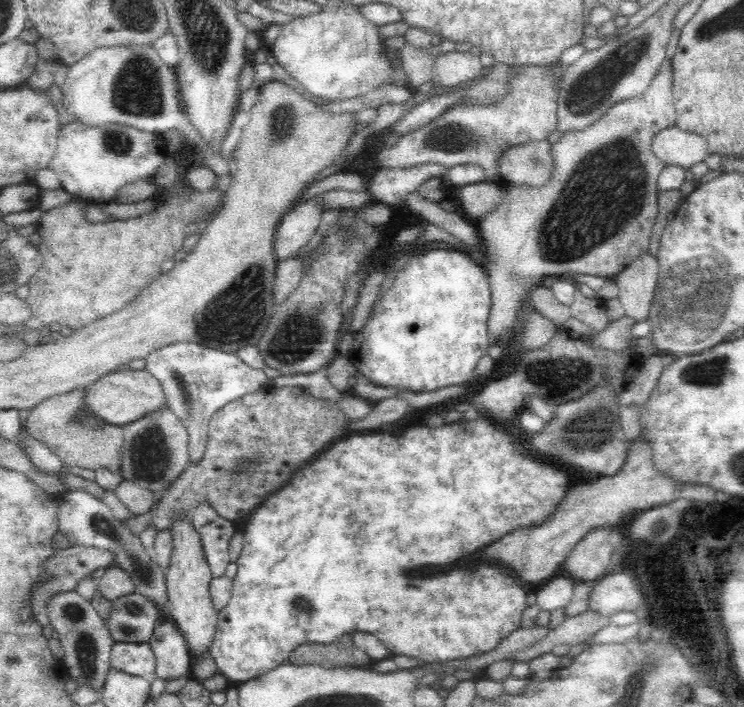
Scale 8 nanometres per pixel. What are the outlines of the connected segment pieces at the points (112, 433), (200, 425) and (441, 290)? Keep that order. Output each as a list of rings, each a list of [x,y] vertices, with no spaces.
[[[84,388],[46,398],[30,409],[24,426],[32,437],[42,441],[64,465],[96,470],[109,468],[121,472],[123,454],[123,426],[106,423],[84,407]]]
[[[178,342],[158,348],[145,360],[145,369],[162,385],[167,406],[188,431],[190,463],[197,463],[204,456],[212,415],[226,403],[264,388],[268,381],[263,370],[250,368],[236,353],[195,343]]]
[[[454,249],[428,250],[420,256],[414,255],[400,271],[371,317],[353,334],[352,365],[376,386],[396,386],[412,392],[476,382],[478,376],[474,368],[492,346],[487,329],[491,293],[482,265],[475,262],[472,255]]]

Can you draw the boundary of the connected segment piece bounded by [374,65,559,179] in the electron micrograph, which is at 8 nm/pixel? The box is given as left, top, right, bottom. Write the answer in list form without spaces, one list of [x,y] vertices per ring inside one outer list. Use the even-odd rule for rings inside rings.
[[[518,65],[515,67],[517,73],[511,80],[507,88],[507,95],[495,103],[484,105],[474,105],[474,103],[458,103],[437,116],[428,124],[417,128],[408,134],[402,134],[395,145],[378,147],[378,152],[374,156],[378,169],[405,169],[418,166],[424,163],[443,164],[451,167],[457,164],[477,164],[485,169],[489,178],[499,176],[498,158],[500,154],[518,144],[548,139],[548,136],[557,130],[557,98],[559,92],[554,87],[554,79],[550,75],[550,67],[536,65]]]

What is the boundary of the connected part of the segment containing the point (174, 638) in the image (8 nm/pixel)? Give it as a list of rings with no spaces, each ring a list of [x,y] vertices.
[[[160,619],[148,643],[156,657],[156,678],[166,679],[167,682],[181,676],[192,679],[191,654],[184,635],[173,620]]]

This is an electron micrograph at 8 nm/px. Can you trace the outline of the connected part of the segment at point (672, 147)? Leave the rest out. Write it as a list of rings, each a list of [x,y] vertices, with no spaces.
[[[676,125],[658,131],[651,147],[666,165],[675,164],[686,169],[709,156],[703,136],[683,131]]]

